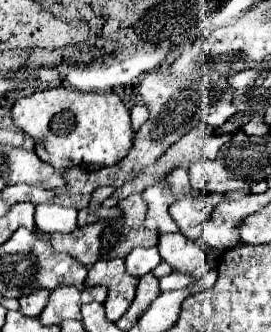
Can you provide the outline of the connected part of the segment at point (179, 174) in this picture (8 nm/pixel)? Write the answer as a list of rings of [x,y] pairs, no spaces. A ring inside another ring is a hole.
[[[181,167],[175,169],[167,176],[166,182],[177,199],[186,195],[198,196],[202,194],[201,191],[192,188],[189,183],[189,169]]]

